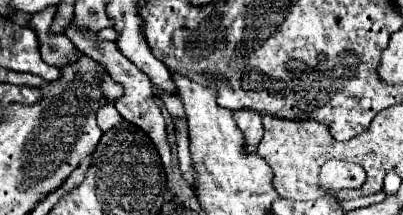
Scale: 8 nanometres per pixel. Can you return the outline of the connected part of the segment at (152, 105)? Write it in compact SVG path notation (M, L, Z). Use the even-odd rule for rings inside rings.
M72 22L64 28L64 34L70 38L70 42L82 52L82 54L88 54L90 58L94 58L96 62L104 64L106 70L110 72L112 80L116 84L120 84L124 88L124 94L122 98L116 100L116 110L120 112L120 116L136 126L140 126L154 142L160 158L162 158L162 164L164 164L164 170L168 174L168 186L172 186L172 150L170 150L170 142L168 142L168 134L166 134L166 122L164 122L164 116L158 108L158 104L154 102L154 92L152 92L152 84L150 84L150 78L138 70L136 64L128 62L128 58L124 58L124 54L120 54L120 50L116 50L116 42L108 42L108 40L100 40L98 38L98 32L94 30L88 30L88 28L78 28L74 26Z

